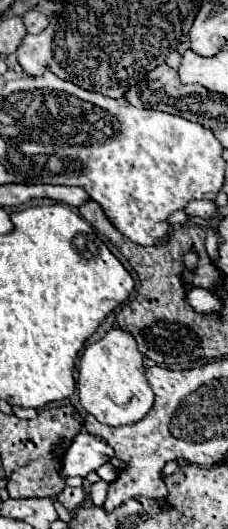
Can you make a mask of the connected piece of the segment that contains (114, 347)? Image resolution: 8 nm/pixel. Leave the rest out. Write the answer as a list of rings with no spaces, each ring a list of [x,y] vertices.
[[[110,330],[102,340],[90,344],[78,368],[80,404],[102,424],[126,426],[140,422],[154,404],[154,392],[146,382],[144,356],[138,352],[136,342],[122,330]]]

